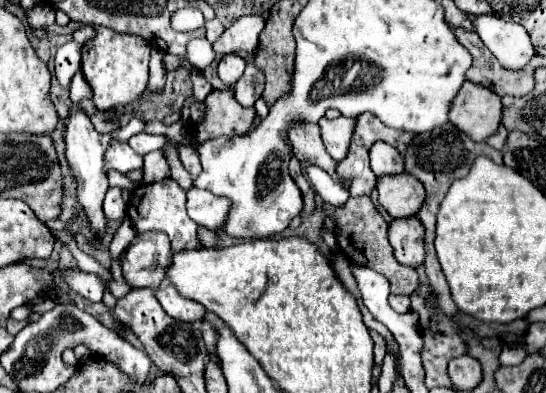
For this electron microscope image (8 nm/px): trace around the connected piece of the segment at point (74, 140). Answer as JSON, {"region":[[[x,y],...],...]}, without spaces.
{"region":[[[70,108],[68,126],[66,126],[66,158],[68,158],[68,164],[76,176],[76,182],[78,182],[78,202],[80,202],[84,214],[90,218],[92,230],[96,232],[96,238],[98,238],[96,244],[100,242],[102,232],[106,230],[106,216],[102,210],[104,192],[108,190],[108,178],[104,174],[104,152],[112,140],[124,140],[126,142],[130,136],[134,136],[142,130],[144,130],[144,122],[140,122],[138,118],[132,118],[124,128],[120,128],[112,134],[100,134],[94,130],[90,118],[80,108]]]}

